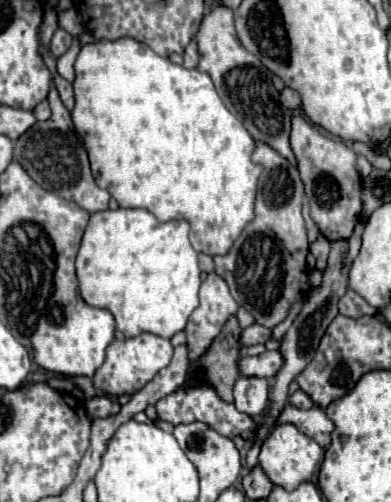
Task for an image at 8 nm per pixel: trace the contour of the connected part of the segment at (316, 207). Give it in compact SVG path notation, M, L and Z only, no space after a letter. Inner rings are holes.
M304 116L292 118L290 144L298 160L300 178L310 202L310 214L328 240L348 240L362 212L362 180L356 172L356 154L340 140L320 134Z

